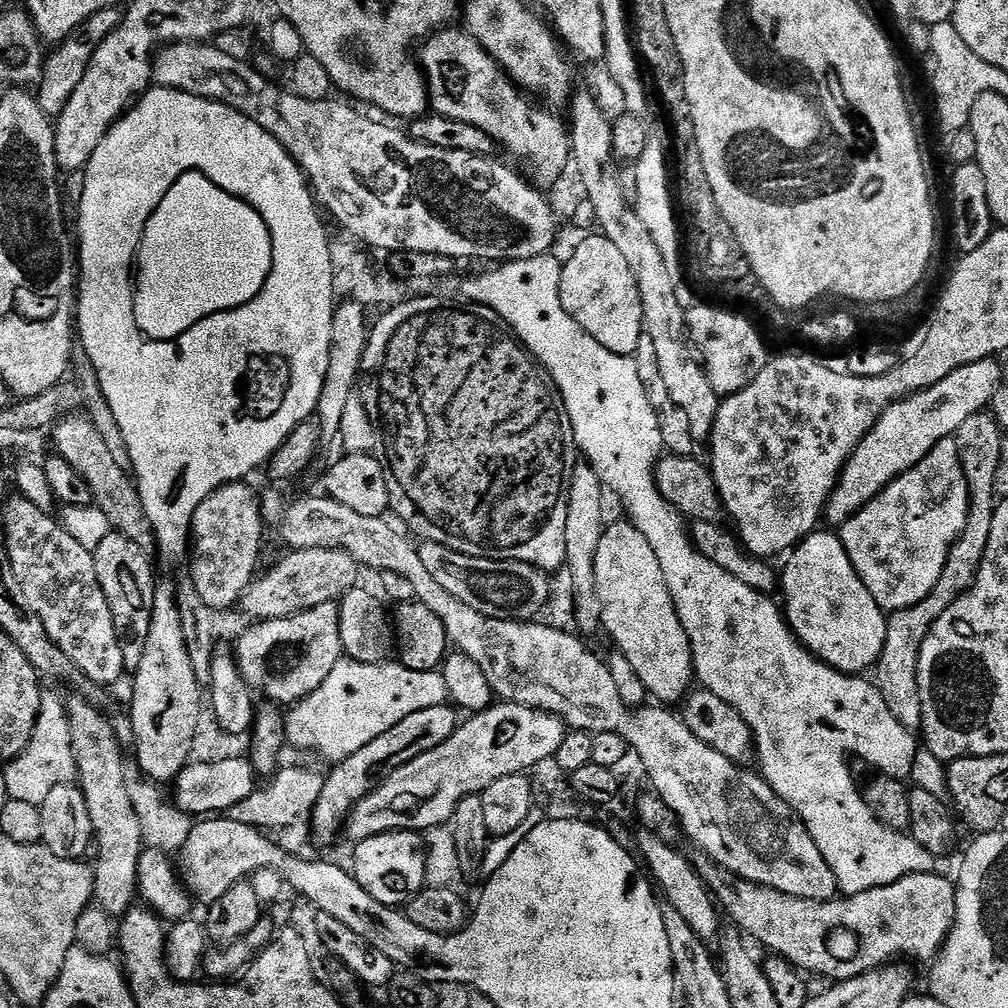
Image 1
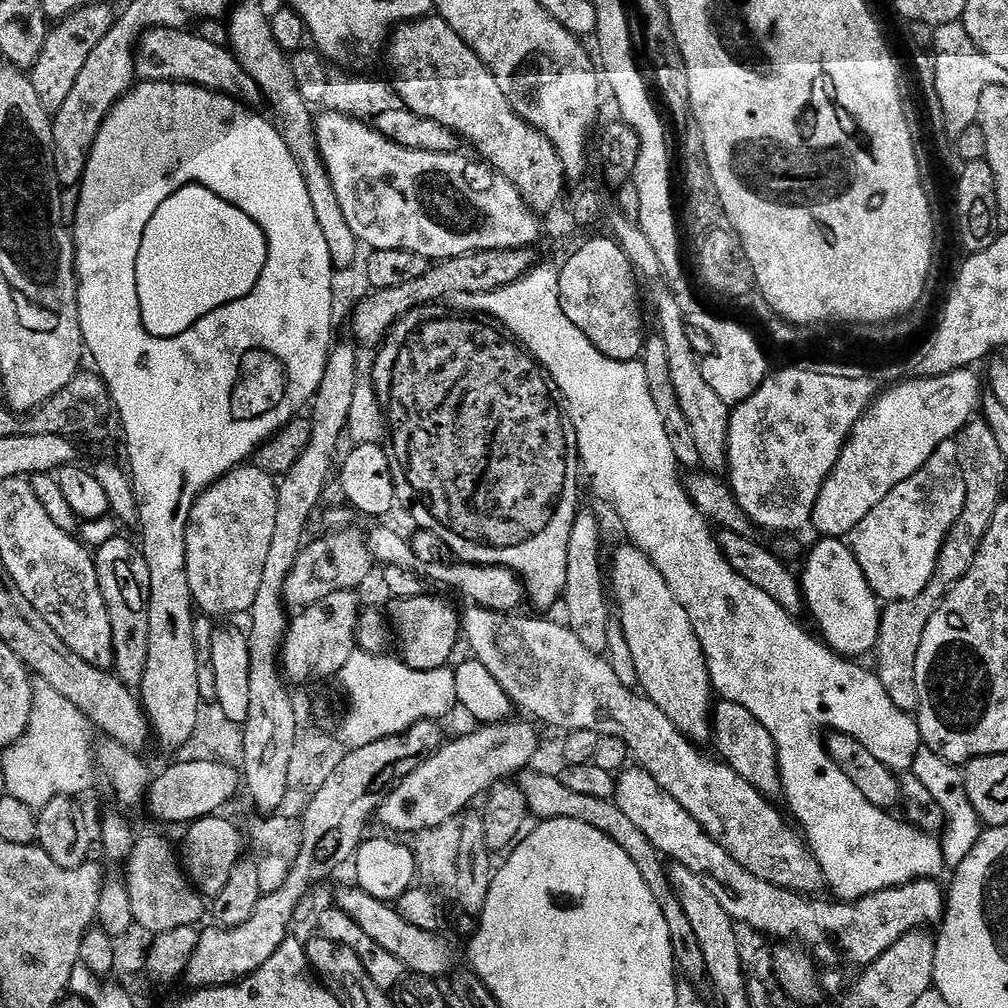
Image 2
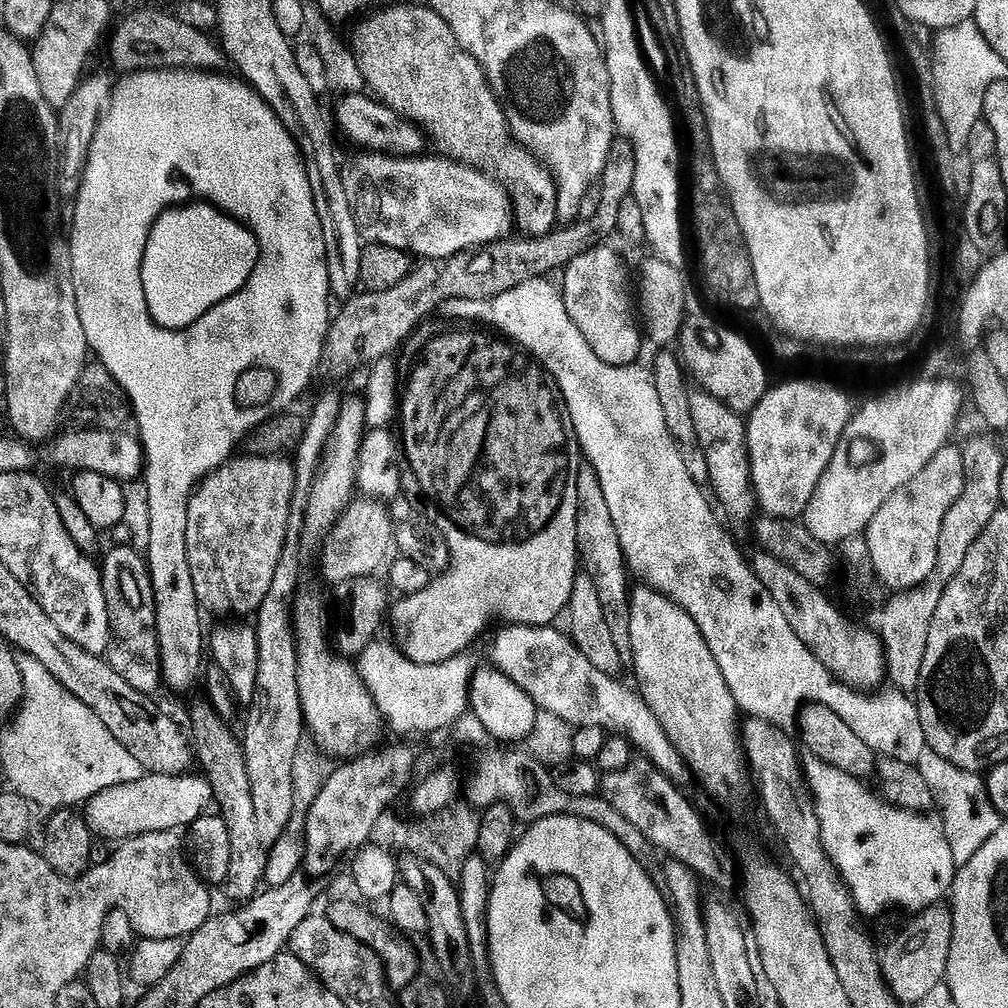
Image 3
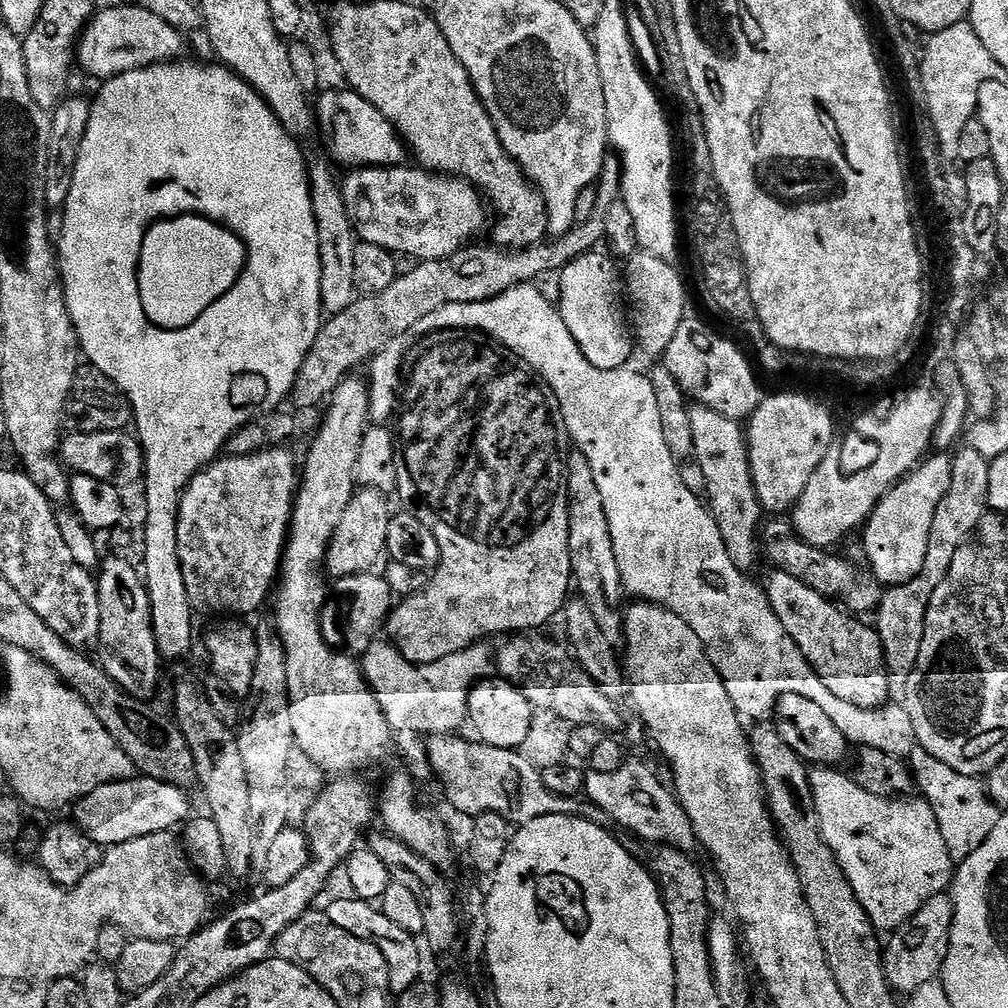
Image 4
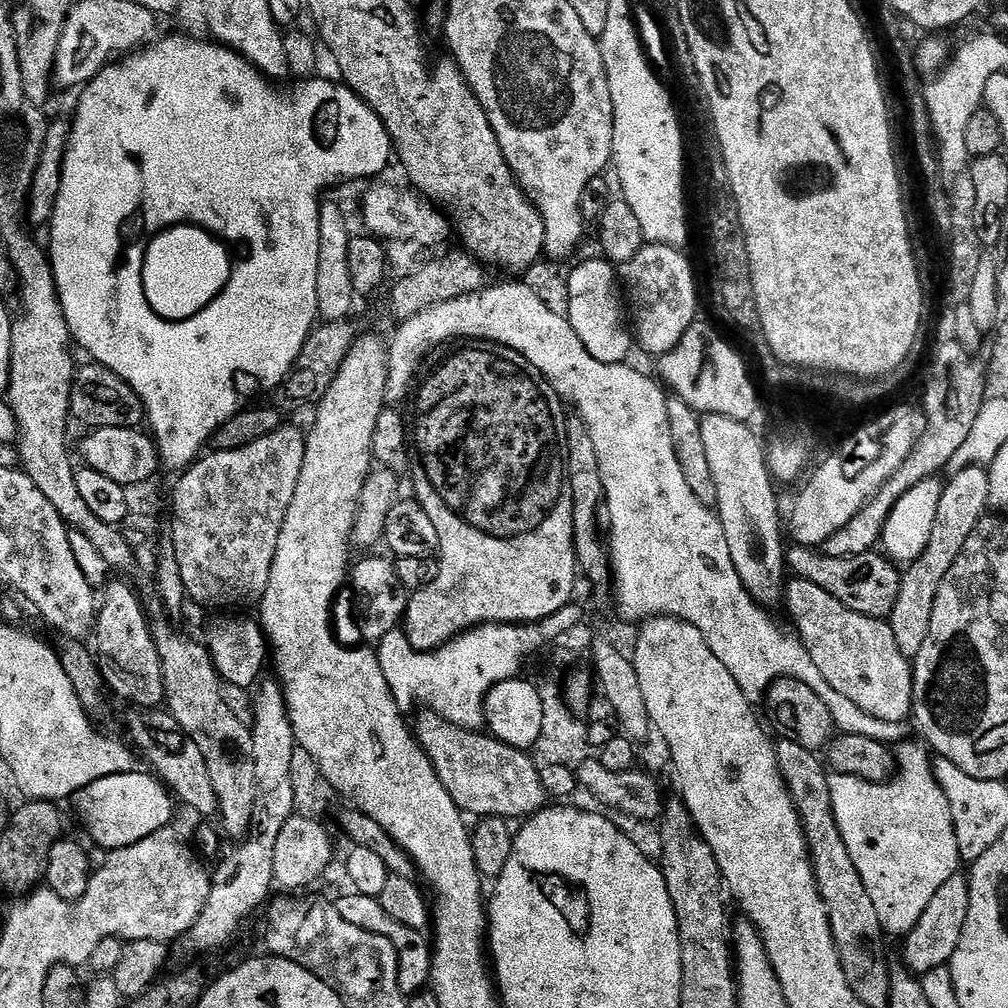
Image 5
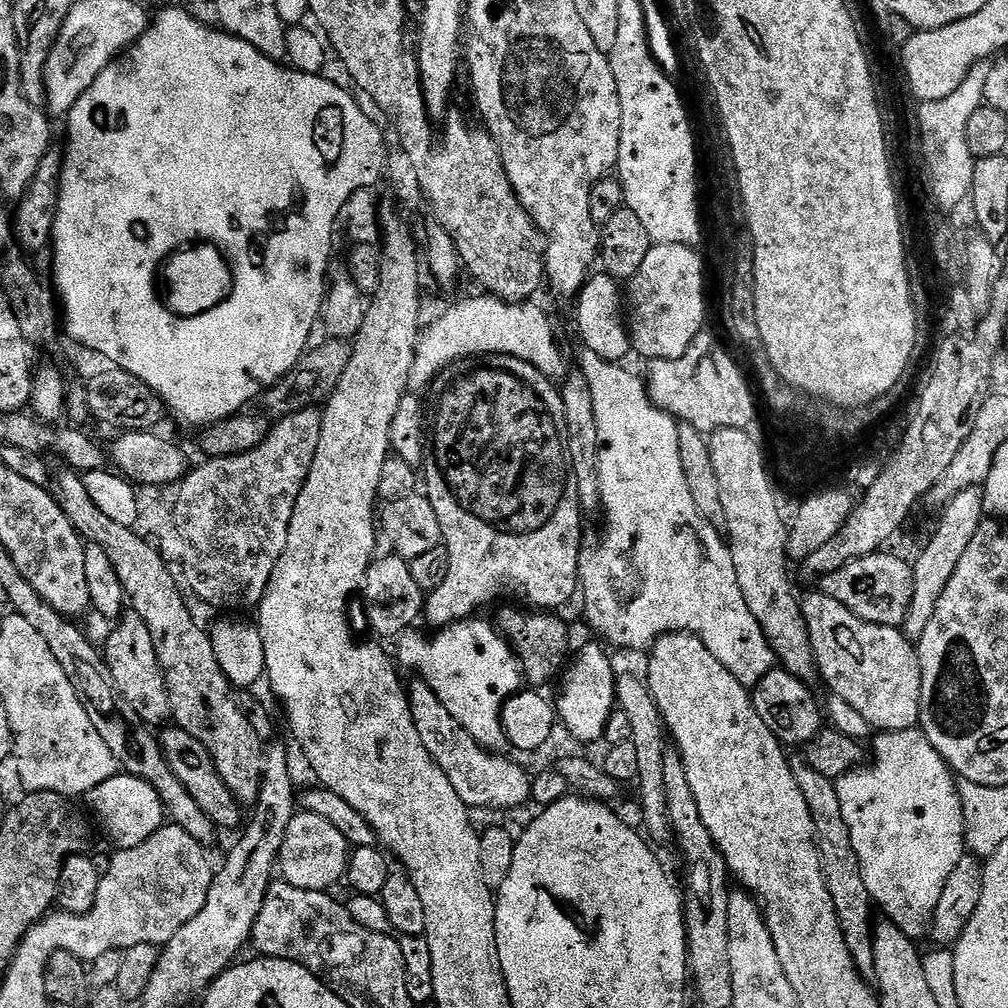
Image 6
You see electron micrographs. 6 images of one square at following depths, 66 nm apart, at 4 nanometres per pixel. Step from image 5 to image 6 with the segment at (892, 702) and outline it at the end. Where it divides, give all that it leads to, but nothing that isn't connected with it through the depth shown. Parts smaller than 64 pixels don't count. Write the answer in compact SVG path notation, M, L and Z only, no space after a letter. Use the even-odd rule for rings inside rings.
M813 590L802 600L806 626L810 634L812 649L816 654L819 677L828 683L828 688L837 700L844 700L862 718L866 718L869 729L881 732L897 732L915 728L920 723L922 706L922 666L917 645L904 635L900 628L871 624L858 618L842 602L830 598L826 593Z

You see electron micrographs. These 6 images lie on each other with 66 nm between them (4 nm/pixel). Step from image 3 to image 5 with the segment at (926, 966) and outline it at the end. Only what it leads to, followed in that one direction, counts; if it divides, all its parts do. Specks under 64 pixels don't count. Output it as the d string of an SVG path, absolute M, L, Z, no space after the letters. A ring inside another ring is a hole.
M960 874L950 877L946 886L942 886L942 890L938 890L938 894L930 898L930 906L922 910L922 918L918 918L914 930L903 937L903 967L913 974L945 967L951 961L954 950L958 950L958 938L962 938L962 926L966 926L966 914L969 910L970 890L967 879Z

